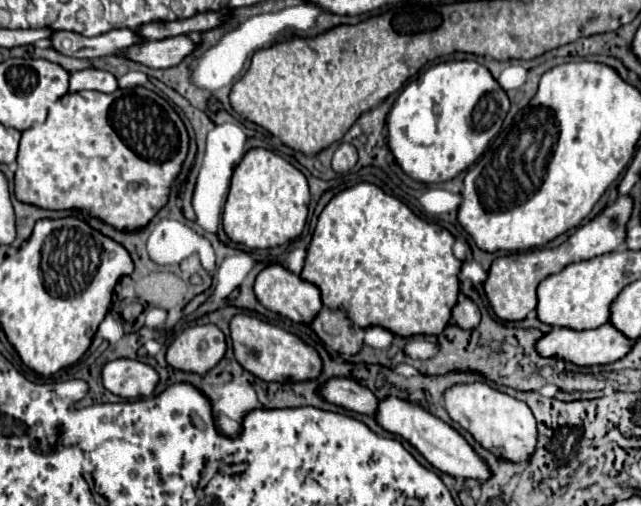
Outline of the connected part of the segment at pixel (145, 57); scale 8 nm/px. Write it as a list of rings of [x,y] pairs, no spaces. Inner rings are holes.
[[[179,35],[179,37],[161,39],[161,41],[143,41],[141,45],[133,45],[127,49],[127,57],[151,69],[169,69],[179,65],[197,47],[199,45],[193,39]]]

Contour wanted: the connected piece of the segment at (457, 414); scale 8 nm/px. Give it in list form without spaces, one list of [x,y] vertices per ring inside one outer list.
[[[459,383],[445,391],[445,409],[453,421],[467,429],[485,449],[511,461],[529,459],[537,443],[537,423],[531,409],[487,383]]]

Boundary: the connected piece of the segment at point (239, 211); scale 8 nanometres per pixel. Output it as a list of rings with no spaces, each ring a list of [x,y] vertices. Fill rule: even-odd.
[[[255,147],[235,167],[231,191],[223,211],[223,229],[229,239],[249,249],[267,249],[283,245],[301,235],[307,221],[309,185],[305,175],[287,163],[281,155]]]

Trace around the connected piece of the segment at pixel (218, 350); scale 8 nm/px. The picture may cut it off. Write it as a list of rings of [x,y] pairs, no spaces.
[[[215,325],[187,327],[167,349],[167,363],[181,371],[207,373],[225,355],[225,335]]]

